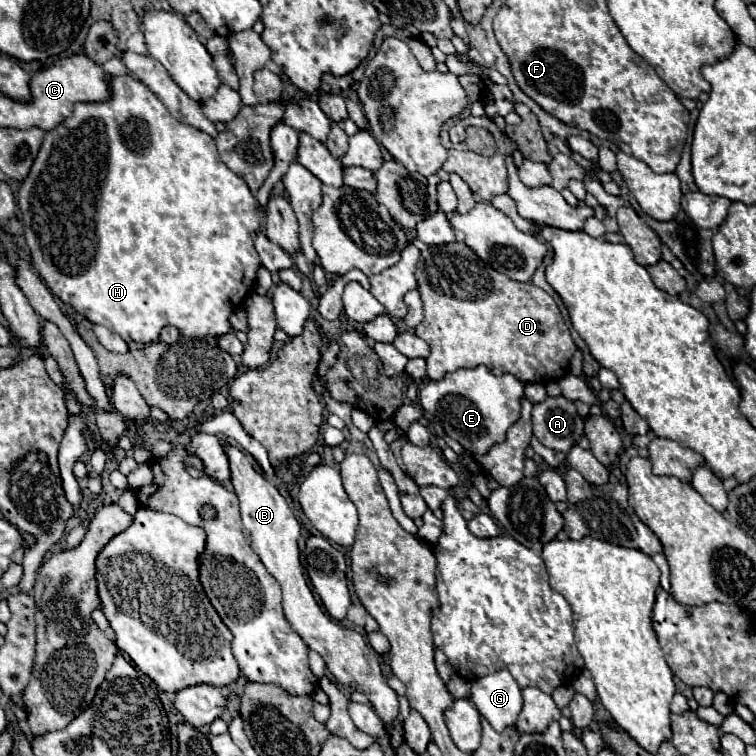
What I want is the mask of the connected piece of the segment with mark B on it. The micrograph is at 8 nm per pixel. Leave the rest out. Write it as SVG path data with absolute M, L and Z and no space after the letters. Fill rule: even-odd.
M230 443L224 445L226 455L230 461L230 473L232 473L232 485L234 493L238 495L240 501L240 511L242 511L242 521L244 527L250 531L252 537L252 547L260 555L262 563L266 569L274 575L274 579L282 587L282 607L288 623L298 631L298 635L304 639L304 643L318 651L322 659L326 661L328 671L336 677L338 683L350 685L356 691L364 691L372 707L376 709L378 717L386 725L388 733L394 733L394 721L398 717L398 695L392 691L388 681L382 675L376 651L372 651L370 645L362 639L360 633L354 629L346 629L338 625L338 621L330 619L316 603L306 579L304 579L304 569L300 563L300 549L298 549L298 539L300 539L300 525L288 507L286 499L278 493L278 489L268 483L260 473L254 471L252 467L252 455L244 453L238 447L232 447Z

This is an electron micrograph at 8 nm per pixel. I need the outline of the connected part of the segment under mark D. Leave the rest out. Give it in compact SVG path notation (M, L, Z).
M464 241L432 245L422 251L416 265L416 281L424 303L424 319L414 331L430 345L430 355L426 359L430 379L442 379L446 373L456 369L474 369L476 365L486 365L494 375L512 373L522 383L556 381L568 373L568 363L576 345L558 305L544 289L532 283L508 279L488 267L488 263L484 263Z

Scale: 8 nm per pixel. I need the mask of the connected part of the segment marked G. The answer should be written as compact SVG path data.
M506 669L474 681L470 699L496 731L516 725L522 707L522 691Z

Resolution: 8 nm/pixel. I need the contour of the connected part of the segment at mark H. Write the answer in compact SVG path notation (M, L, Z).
M116 75L108 81L110 99L100 103L76 103L74 113L64 119L60 125L50 129L44 135L42 147L34 159L34 165L28 177L22 181L18 191L18 207L22 211L24 221L24 237L32 255L32 265L38 269L50 291L60 297L64 303L72 305L80 315L90 319L96 325L104 325L110 331L118 333L126 343L154 343L162 327L172 325L184 337L220 337L226 335L232 327L228 317L236 309L236 305L246 297L256 279L256 271L262 265L260 257L254 249L254 237L264 227L264 207L250 193L248 185L232 173L220 159L214 139L196 129L172 119L170 111L160 103L160 99L138 79L132 75Z

